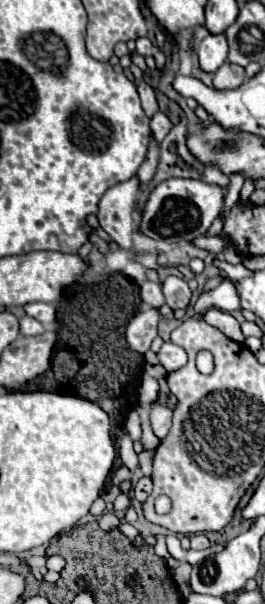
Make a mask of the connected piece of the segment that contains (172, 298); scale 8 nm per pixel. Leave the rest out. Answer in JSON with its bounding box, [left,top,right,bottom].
[161,277,191,311]

